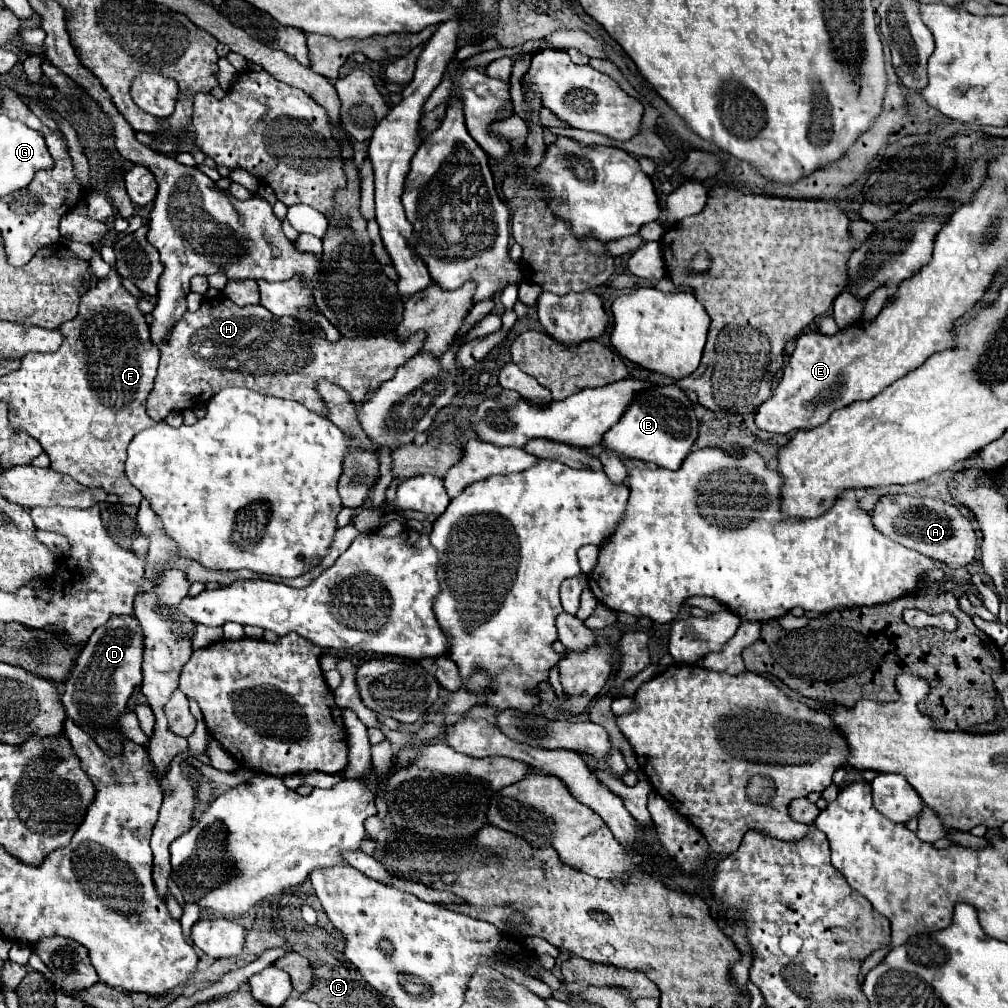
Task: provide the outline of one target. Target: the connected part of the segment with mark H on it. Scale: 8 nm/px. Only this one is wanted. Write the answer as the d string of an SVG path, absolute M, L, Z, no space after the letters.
M227 296L207 298L203 300L199 310L185 312L183 318L171 330L167 342L159 346L161 350L159 374L155 378L155 388L147 398L147 414L155 422L161 422L173 410L181 412L197 408L199 400L207 402L223 388L245 386L255 392L265 392L271 396L301 402L309 410L325 416L327 408L315 390L315 380L325 378L333 384L339 384L353 398L353 402L361 402L369 390L375 390L383 382L391 380L395 376L395 370L403 366L409 358L413 358L417 352L421 352L421 348L423 348L423 334L415 334L415 338L407 338L407 342L399 342L399 338L395 336L389 338L379 336L379 338L359 338L359 340L341 338L339 342L331 344L325 338L321 338L321 334L311 332L299 322L293 322L293 318L271 316L261 304L241 308L235 302L231 302Z

